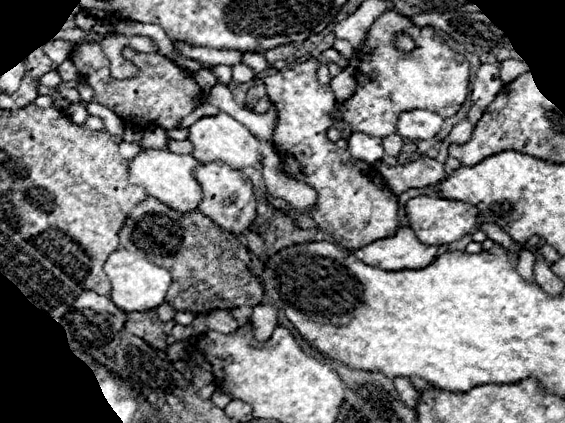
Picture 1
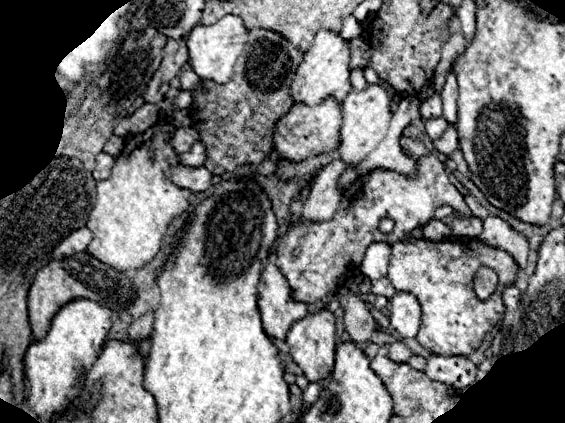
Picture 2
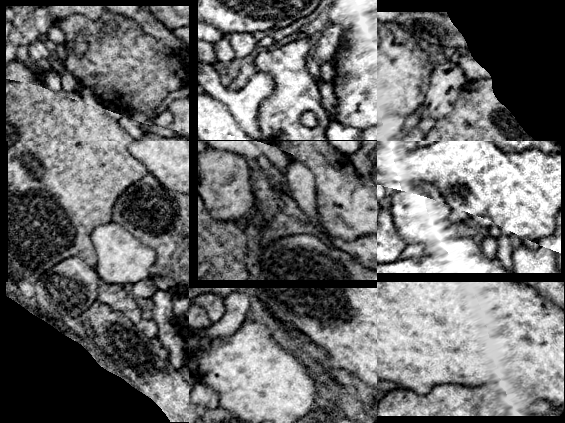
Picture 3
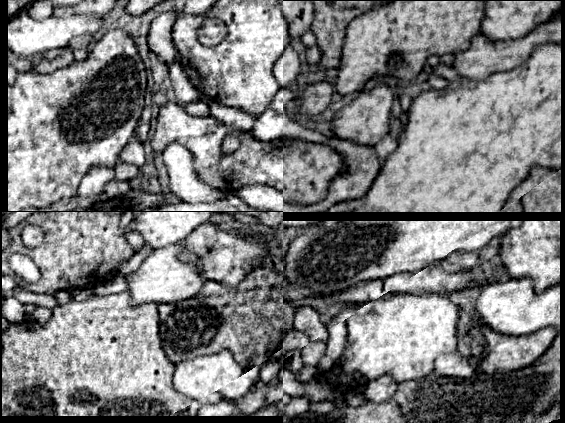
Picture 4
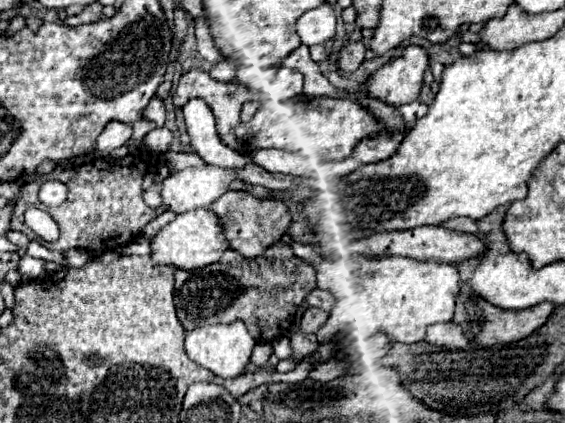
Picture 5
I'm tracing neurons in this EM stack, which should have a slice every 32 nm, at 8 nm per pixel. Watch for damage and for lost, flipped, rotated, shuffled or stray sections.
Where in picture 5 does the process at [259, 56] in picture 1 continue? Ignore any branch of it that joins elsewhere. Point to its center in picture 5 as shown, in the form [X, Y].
[155, 112]

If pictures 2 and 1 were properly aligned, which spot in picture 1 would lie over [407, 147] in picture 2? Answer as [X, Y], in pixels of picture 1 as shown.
[257, 104]

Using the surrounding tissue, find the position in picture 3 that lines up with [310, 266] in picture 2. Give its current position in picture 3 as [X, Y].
[355, 209]

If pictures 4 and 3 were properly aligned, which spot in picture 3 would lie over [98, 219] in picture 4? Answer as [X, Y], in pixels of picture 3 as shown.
[163, 72]

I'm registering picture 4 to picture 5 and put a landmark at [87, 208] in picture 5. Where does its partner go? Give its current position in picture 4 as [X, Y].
[68, 248]

